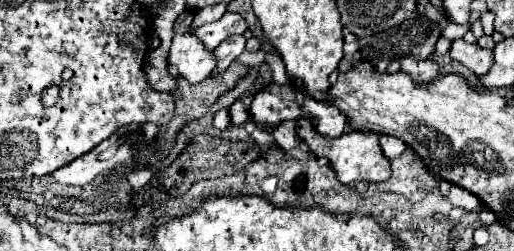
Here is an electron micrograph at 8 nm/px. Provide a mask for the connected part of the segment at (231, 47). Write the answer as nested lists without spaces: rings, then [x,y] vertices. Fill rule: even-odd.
[[[235,35],[235,37],[227,37],[227,41],[223,41],[219,47],[215,47],[215,69],[211,71],[211,77],[213,73],[221,73],[227,69],[227,63],[233,63],[245,49],[245,37],[243,35]]]

